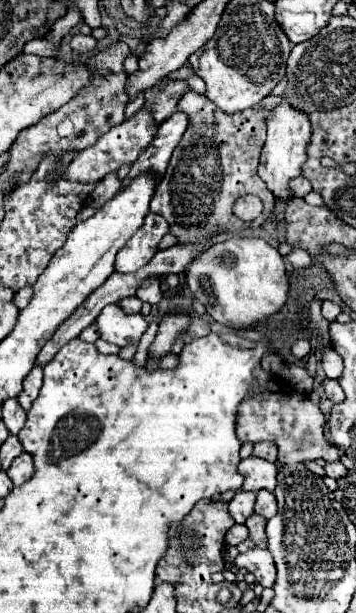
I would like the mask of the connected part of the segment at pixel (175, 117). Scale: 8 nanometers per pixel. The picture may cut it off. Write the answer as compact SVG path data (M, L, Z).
M177 111L169 119L165 119L159 125L155 139L151 141L151 147L147 147L147 151L143 155L139 155L139 159L131 165L131 171L125 177L125 181L121 181L121 187L125 187L125 183L131 181L131 177L137 177L139 173L145 173L145 171L153 171L161 179L161 175L167 169L173 149L179 145L183 133L187 131L187 123L189 123L189 119L181 111Z

